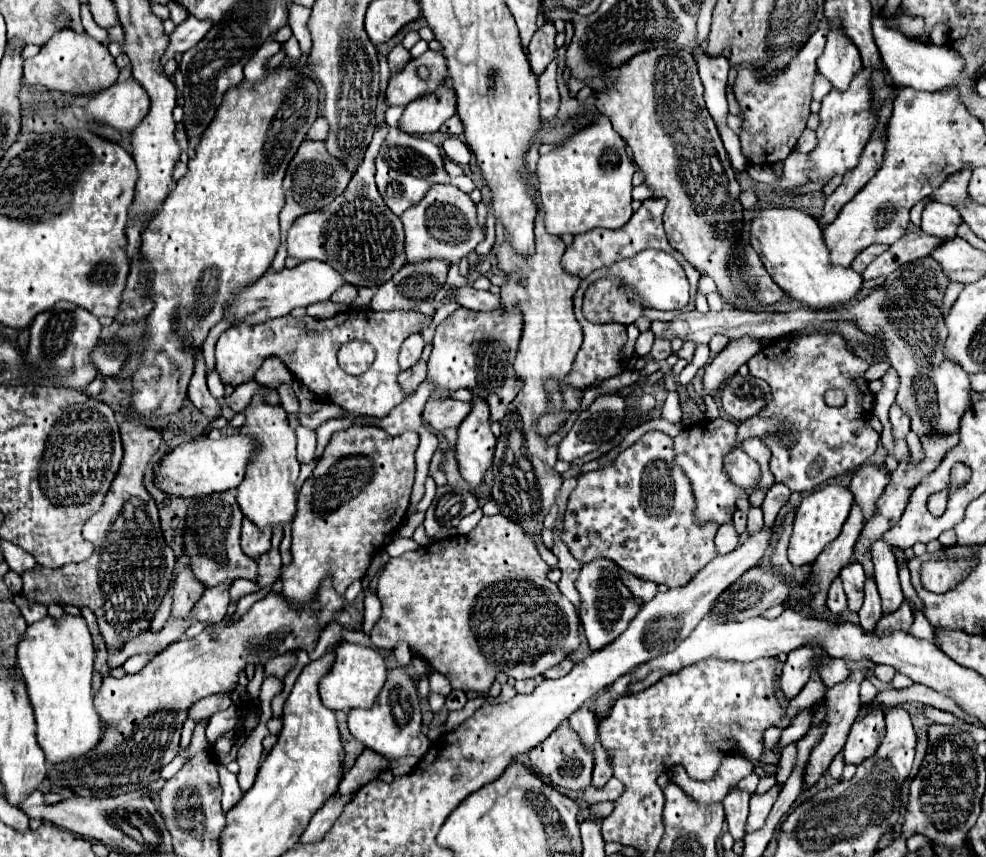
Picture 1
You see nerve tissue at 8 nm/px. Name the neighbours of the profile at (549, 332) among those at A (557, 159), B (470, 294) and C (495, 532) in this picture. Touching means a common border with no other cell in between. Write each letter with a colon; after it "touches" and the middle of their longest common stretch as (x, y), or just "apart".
A: touches (543, 223)
B: touches (500, 301)
C: touches (519, 526)

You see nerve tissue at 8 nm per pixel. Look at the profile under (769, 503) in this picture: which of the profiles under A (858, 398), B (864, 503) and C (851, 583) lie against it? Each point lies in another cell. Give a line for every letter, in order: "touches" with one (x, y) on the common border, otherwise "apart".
A: touches (784, 484)
B: apart
C: apart

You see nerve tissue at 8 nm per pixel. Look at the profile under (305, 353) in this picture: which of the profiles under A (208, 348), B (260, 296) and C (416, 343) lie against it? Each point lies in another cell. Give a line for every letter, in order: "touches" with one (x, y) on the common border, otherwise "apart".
A: touches (216, 343)
B: touches (260, 322)
C: touches (399, 349)

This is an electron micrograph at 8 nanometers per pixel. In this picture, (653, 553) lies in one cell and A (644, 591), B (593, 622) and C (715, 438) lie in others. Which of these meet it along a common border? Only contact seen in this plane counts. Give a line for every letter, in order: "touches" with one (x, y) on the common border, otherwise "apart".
A: touches (639, 577)
B: touches (605, 557)
C: touches (690, 487)

